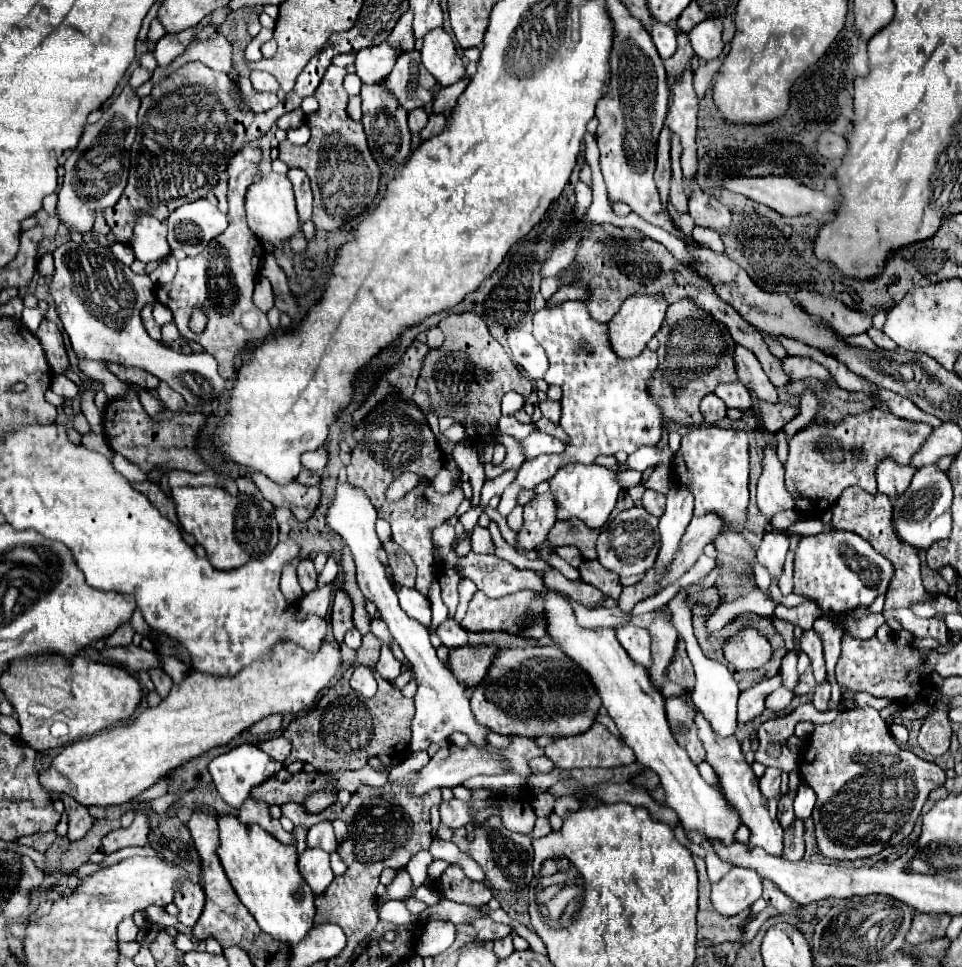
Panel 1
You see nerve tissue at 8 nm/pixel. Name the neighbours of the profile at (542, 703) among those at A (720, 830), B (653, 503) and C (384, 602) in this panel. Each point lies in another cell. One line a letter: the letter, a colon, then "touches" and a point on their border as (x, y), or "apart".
A: touches (584, 670)
B: apart
C: touches (473, 712)

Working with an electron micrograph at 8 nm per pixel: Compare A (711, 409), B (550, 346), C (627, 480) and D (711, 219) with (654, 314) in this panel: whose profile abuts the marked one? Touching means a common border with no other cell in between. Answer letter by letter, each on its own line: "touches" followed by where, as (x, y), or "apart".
A: apart
B: touches (613, 348)
C: apart
D: apart

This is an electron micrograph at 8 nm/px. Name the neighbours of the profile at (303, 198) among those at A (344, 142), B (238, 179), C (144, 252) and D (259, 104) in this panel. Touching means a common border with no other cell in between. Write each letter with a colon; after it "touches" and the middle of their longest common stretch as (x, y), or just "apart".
A: touches (310, 188)
B: apart
C: apart
D: apart

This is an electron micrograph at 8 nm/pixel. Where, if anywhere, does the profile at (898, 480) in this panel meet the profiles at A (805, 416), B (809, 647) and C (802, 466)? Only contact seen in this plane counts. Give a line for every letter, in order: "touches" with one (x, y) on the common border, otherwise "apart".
A: apart
B: apart
C: touches (877, 464)

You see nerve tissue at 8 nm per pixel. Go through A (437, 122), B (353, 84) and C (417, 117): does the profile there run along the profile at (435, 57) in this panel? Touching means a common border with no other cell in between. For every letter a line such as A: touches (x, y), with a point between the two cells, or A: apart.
A: apart
B: apart
C: apart

